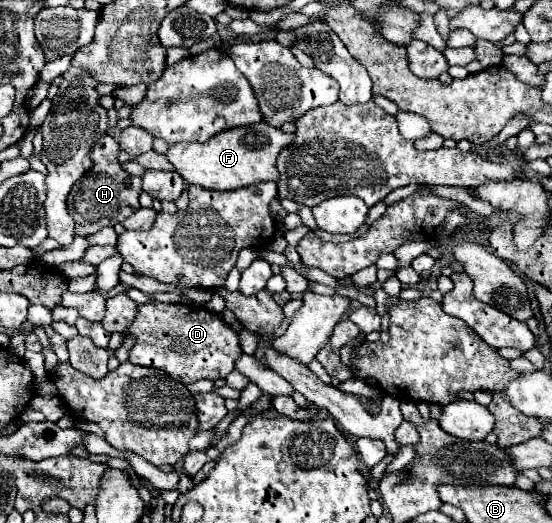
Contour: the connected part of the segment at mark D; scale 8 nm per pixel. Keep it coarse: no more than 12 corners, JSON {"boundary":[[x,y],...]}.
{"boundary":[[144,303],[128,361],[190,385],[234,371],[238,334],[198,305]]}

